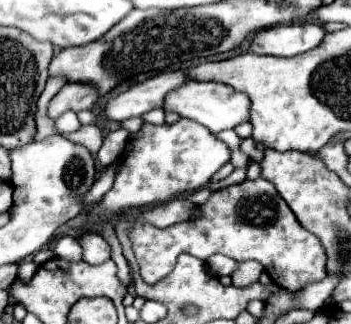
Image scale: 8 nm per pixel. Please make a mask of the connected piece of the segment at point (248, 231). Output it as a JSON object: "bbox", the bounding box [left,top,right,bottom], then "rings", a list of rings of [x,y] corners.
{"bbox":[130,179,326,291],"rings":[[[256,179],[256,181],[244,181],[220,191],[214,191],[212,197],[200,205],[200,219],[198,221],[188,221],[188,223],[178,223],[172,225],[168,229],[154,229],[152,225],[136,225],[130,231],[130,239],[134,243],[134,253],[136,259],[140,263],[140,275],[146,283],[156,283],[160,279],[164,279],[172,269],[174,263],[178,259],[178,255],[188,253],[194,255],[202,261],[206,261],[208,257],[220,253],[226,257],[232,257],[236,261],[260,261],[266,269],[266,273],[272,277],[272,281],[280,287],[284,287],[286,291],[300,291],[304,285],[320,281],[322,279],[322,269],[326,265],[326,255],[322,245],[318,243],[318,239],[306,231],[300,221],[294,217],[292,209],[286,205],[286,201],[278,195],[276,187],[266,181],[266,179]]]}

